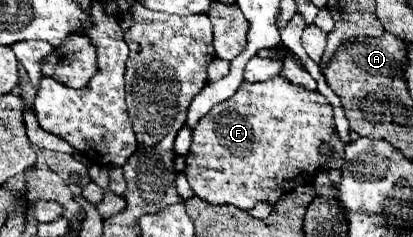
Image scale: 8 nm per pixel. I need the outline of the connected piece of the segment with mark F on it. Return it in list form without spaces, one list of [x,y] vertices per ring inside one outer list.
[[[272,77],[260,83],[242,83],[240,89],[228,99],[216,105],[208,117],[202,117],[192,131],[192,145],[186,155],[186,179],[200,199],[222,205],[230,203],[240,209],[250,211],[258,201],[276,203],[284,193],[284,187],[292,189],[296,185],[312,183],[316,171],[324,167],[324,159],[318,153],[322,141],[334,147],[334,159],[326,165],[330,169],[340,169],[344,163],[344,143],[334,131],[332,105],[318,91],[308,91],[300,85],[292,85],[282,77]]]

